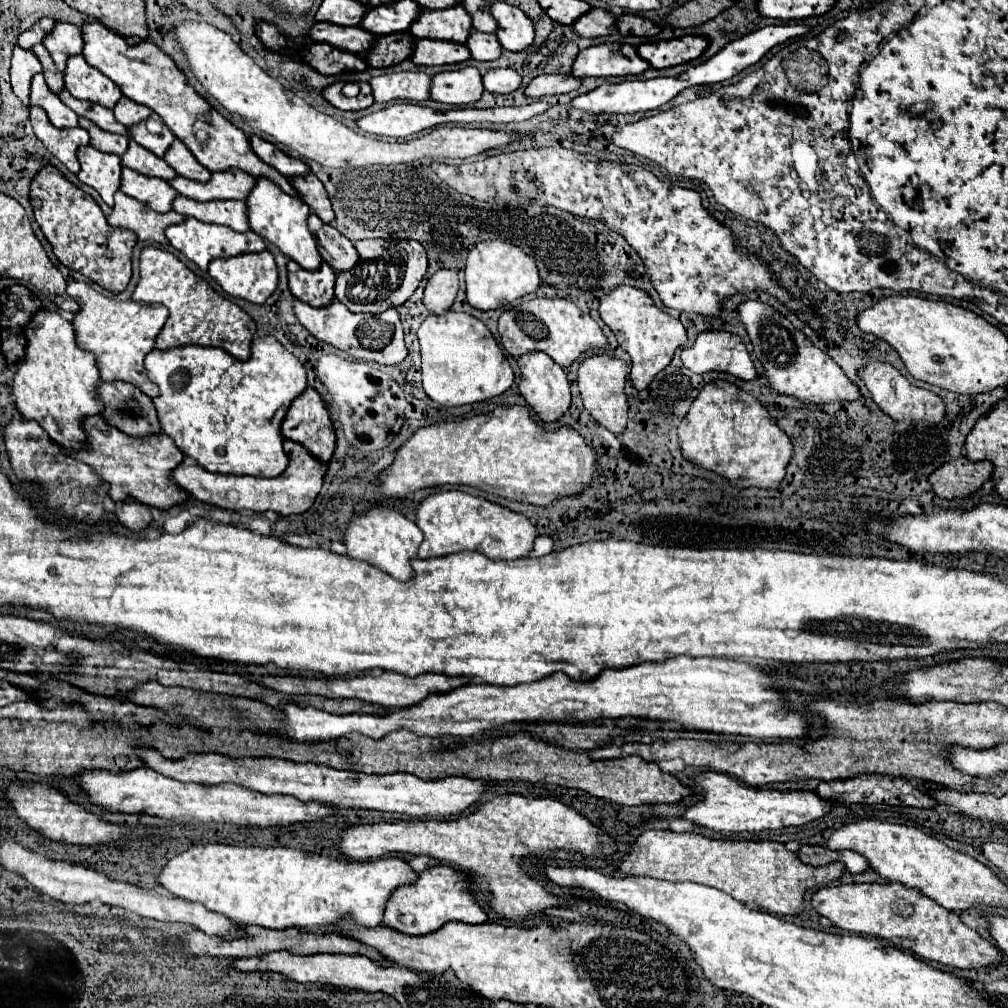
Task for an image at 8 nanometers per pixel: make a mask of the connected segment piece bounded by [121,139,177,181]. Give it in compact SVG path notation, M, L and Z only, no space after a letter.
M133 139L129 141L129 149L121 157L121 163L123 163L123 167L135 169L137 173L143 173L147 177L159 177L159 179L165 179L165 181L171 181L171 179L177 177L177 173L171 165L167 165L163 159L155 157L151 151L141 147Z

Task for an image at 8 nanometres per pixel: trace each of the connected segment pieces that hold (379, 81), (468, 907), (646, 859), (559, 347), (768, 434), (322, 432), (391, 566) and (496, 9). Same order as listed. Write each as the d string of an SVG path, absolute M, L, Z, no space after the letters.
M415 71L389 73L373 77L369 81L375 103L389 103L393 99L411 99L411 101L429 99L429 83L431 83L429 75Z
M435 865L417 875L417 881L411 885L399 885L387 901L383 925L403 931L407 935L427 935L437 931L447 921L463 921L463 923L485 923L487 915L473 901L467 891L467 879L445 865Z
M643 831L625 861L619 865L623 875L643 875L665 881L693 881L725 891L733 899L755 905L775 915L797 915L803 911L803 895L807 889L827 885L845 871L843 863L827 863L821 867L805 865L799 857L775 841L729 841L711 839L697 833L675 831Z
M539 297L531 301L521 301L519 305L505 309L499 317L499 335L503 347L513 357L521 357L529 351L545 351L561 367L571 365L581 353L589 349L607 347L607 337L603 335L595 319L583 313L573 301L557 297L555 299Z
M711 381L699 391L695 403L691 403L691 411L679 425L679 441L681 441L681 451L685 459L725 475L733 485L739 485L739 487L763 487L763 489L777 487L785 477L785 469L793 455L791 439L771 419L767 407L763 407L751 393L727 381Z
M307 387L303 395L293 401L283 419L281 435L301 443L319 463L327 465L335 449L335 429L323 399L315 389Z
M371 507L359 515L355 515L343 535L343 545L347 547L347 553L355 559L369 561L389 573L395 579L411 579L413 569L411 569L411 559L417 557L417 549L423 541L421 529L409 521L403 513L397 509L387 509L387 507Z
M495 1L491 3L491 15L497 21L495 35L503 49L523 51L533 43L533 23L521 9L503 1Z

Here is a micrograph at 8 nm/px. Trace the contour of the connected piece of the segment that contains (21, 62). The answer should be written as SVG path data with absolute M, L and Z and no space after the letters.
M15 45L13 49L13 59L11 59L11 85L15 95L29 105L29 87L31 87L31 79L33 75L41 73L43 67L39 63L39 59L35 59L35 53L29 49L21 49L19 45Z

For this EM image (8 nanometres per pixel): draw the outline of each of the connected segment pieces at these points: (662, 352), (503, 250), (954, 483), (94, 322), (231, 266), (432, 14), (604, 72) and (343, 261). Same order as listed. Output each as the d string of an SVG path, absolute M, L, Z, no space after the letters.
M631 285L609 291L599 301L599 315L615 333L619 345L631 355L631 383L635 389L645 389L653 377L671 363L675 349L687 343L687 331L683 323L661 311L643 289Z
M483 241L469 251L465 267L465 283L469 305L487 311L487 309L499 309L503 305L513 303L519 297L535 293L541 281L535 261L523 249L505 241Z
M959 457L933 471L929 483L935 495L943 499L955 499L975 493L991 477L991 473L991 461L969 461L967 457Z
M83 281L69 283L67 295L79 303L79 311L73 315L77 345L83 347L83 351L95 355L101 381L121 379L139 387L149 397L157 397L159 389L155 387L155 383L151 383L147 369L143 365L143 357L153 349L155 337L169 315L167 307L155 303L139 303L139 301L115 301L97 293L93 287L89 287Z
M265 249L261 253L243 253L229 259L215 259L209 265L209 275L223 287L225 293L251 303L265 303L277 287L277 265L273 255Z
M461 5L441 11L423 9L409 31L417 39L427 37L427 39L465 43L471 33L471 17L467 11L463 11Z
M597 45L583 49L573 63L573 77L625 77L639 75L649 69L631 45Z
M309 215L309 231L319 241L319 253L323 261L335 271L351 271L355 263L359 263L359 253L355 251L353 243L343 237L335 227L323 223L317 215Z

